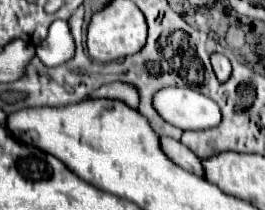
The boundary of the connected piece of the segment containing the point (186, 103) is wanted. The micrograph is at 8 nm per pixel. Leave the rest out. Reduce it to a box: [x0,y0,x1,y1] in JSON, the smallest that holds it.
[152,88,222,130]

